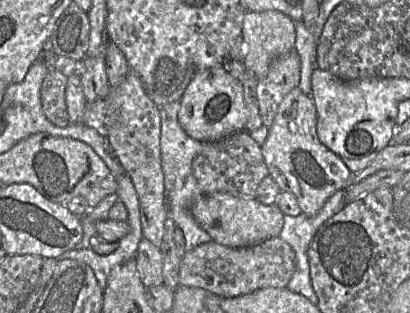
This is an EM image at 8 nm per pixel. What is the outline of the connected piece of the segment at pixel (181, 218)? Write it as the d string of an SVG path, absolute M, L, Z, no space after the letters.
M180 99L166 104L161 108L160 150L161 165L164 174L165 200L169 204L169 217L173 219L185 237L184 253L193 250L198 245L211 240L209 234L195 221L191 209L195 202L204 194L199 189L193 175L192 162L204 149L205 143L191 138L178 122Z

